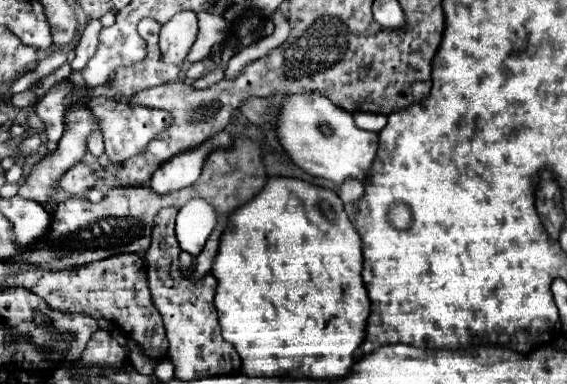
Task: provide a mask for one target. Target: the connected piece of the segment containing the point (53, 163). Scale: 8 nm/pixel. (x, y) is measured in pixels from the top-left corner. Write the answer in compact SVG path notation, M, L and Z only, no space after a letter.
M73 95L73 101L75 101L75 105L73 105L73 107L67 111L67 115L65 115L65 133L63 133L63 139L59 141L57 151L55 151L55 153L49 153L45 159L41 159L41 161L33 167L31 175L27 177L27 181L25 181L25 183L21 185L21 189L19 189L19 193L21 193L21 195L27 195L31 201L45 203L45 193L53 193L53 187L57 185L57 181L61 179L61 175L63 175L67 169L71 169L73 165L77 165L77 163L81 161L81 157L83 157L85 151L87 151L87 137L89 137L89 133L95 131L95 129L99 129L97 121L93 121L93 115L89 113L85 101L79 99L77 95Z

